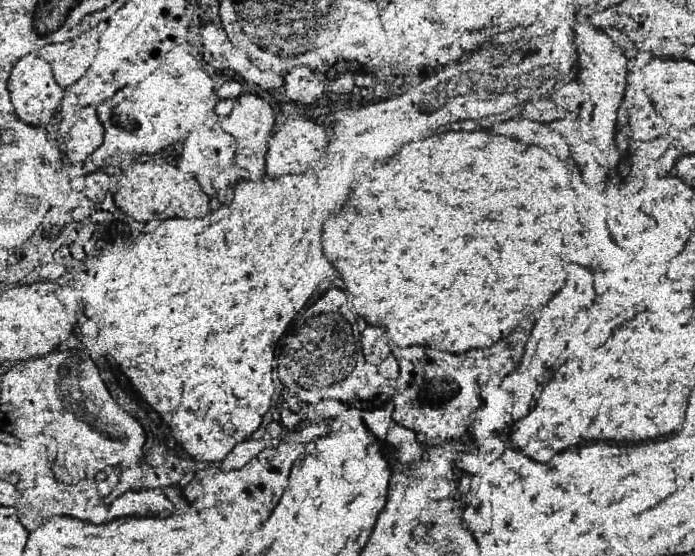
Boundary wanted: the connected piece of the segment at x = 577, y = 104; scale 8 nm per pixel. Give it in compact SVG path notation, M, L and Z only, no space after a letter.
M568 82L556 88L554 102L568 112L578 112L586 102L586 92L578 82Z

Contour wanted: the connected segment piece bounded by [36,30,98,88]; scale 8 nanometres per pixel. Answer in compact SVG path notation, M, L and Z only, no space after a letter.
M90 30L64 44L44 46L36 52L36 56L46 60L52 66L54 80L62 88L68 88L88 72L88 68L96 58L96 48L98 48L98 30Z

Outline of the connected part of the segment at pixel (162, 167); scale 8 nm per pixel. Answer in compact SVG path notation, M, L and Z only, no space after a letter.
M144 162L132 164L128 170L122 172L120 182L126 186L118 190L116 204L134 220L146 224L150 220L164 220L174 216L206 216L210 210L208 196L202 192L200 184L194 176L180 172L176 166L168 162Z

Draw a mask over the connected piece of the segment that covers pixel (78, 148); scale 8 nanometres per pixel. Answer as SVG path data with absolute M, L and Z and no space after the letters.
M86 106L80 112L78 122L64 136L64 146L66 146L68 158L76 164L84 162L102 144L102 138L104 138L104 128L102 128L100 120L96 118L94 108Z

